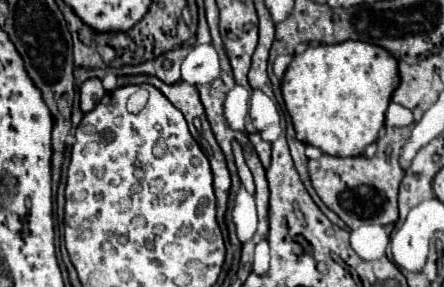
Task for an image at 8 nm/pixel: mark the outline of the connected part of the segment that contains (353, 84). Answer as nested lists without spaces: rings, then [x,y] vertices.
[[[345,40],[341,44],[307,46],[305,52],[295,54],[281,80],[281,90],[297,132],[297,140],[319,148],[323,154],[349,158],[361,156],[365,148],[377,140],[379,130],[385,126],[385,112],[391,102],[393,88],[397,88],[399,82],[401,76],[397,76],[397,60],[389,50],[369,42]]]

